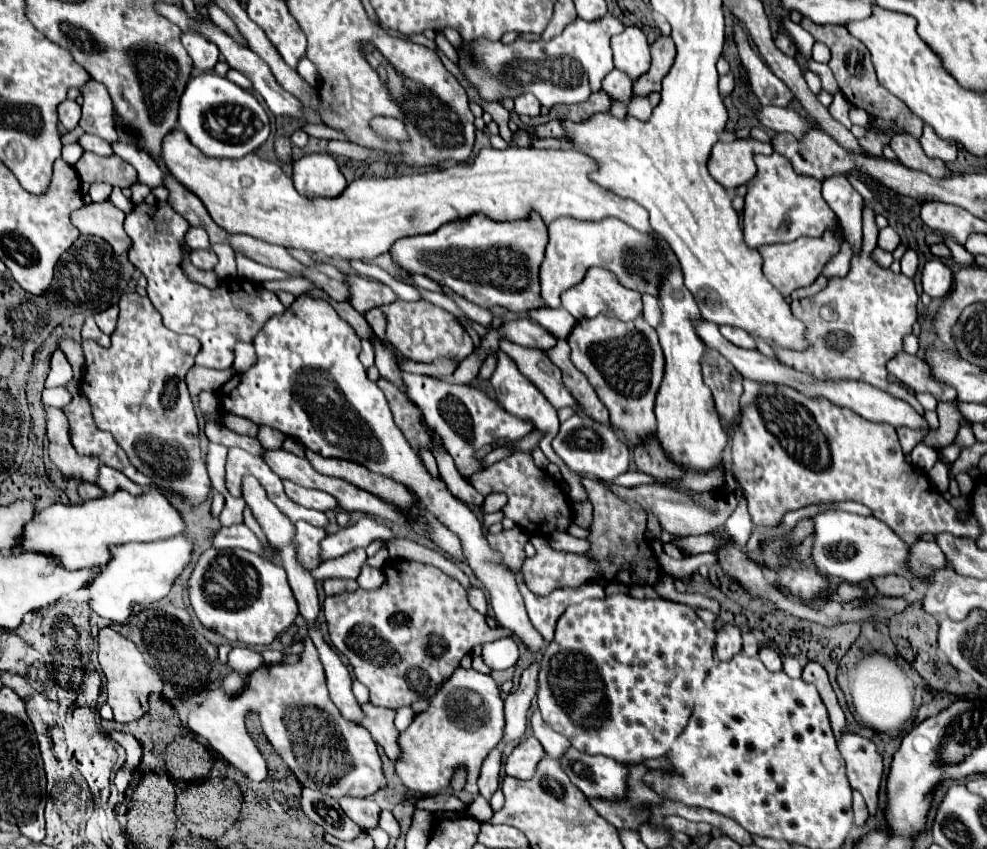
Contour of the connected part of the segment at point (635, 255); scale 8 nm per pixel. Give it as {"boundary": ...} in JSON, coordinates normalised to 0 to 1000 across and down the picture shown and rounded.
{"boundary":[[[580,256],[563,258],[555,265],[557,284],[553,291],[553,303],[547,314],[549,352],[555,362],[567,362],[569,343],[582,338],[598,314],[612,314],[626,326],[636,340],[657,345],[667,352],[669,333],[679,317],[687,317],[681,293],[675,289],[667,274],[648,274],[628,258],[610,258],[606,263],[586,260]]]}

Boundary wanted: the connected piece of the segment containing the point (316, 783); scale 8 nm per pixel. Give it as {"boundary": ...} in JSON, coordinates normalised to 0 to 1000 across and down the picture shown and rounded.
{"boundary":[[[312,750],[306,755],[308,767],[304,769],[302,781],[261,786],[251,795],[251,804],[241,819],[231,819],[223,804],[215,807],[209,823],[195,833],[190,856],[205,866],[231,899],[255,920],[263,921],[271,915],[270,896],[248,854],[249,840],[261,837],[267,866],[308,927],[324,929],[340,941],[375,939],[393,925],[383,880],[373,859],[344,845],[342,833],[332,821],[322,767]]]}

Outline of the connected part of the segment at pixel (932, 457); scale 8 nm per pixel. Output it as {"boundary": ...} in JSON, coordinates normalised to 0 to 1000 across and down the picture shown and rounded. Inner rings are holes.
{"boundary":[[[938,522],[928,524],[926,531],[922,534],[922,538],[924,538],[924,548],[926,548],[928,552],[936,555],[936,557],[940,557],[940,555],[946,550],[946,545],[950,543],[948,529],[942,527],[942,524],[938,524]]]}

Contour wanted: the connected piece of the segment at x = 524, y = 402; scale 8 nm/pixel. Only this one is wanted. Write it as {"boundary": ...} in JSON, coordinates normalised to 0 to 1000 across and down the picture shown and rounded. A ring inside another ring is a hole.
{"boundary":[[[509,413],[503,416],[503,435],[501,435],[501,442],[496,444],[496,451],[498,451],[501,463],[503,463],[501,470],[509,477],[509,482],[513,482],[515,486],[521,486],[521,491],[529,491],[531,496],[537,496],[537,498],[541,501],[541,508],[549,508],[549,510],[551,510],[549,517],[545,519],[545,527],[551,531],[551,536],[553,536],[559,545],[563,545],[567,551],[570,564],[578,574],[576,584],[579,589],[581,591],[591,590],[595,585],[595,582],[589,569],[590,562],[584,559],[584,557],[580,557],[580,555],[573,550],[569,541],[563,535],[559,524],[557,524],[559,517],[561,517],[563,510],[565,510],[565,503],[567,503],[563,482],[553,472],[553,468],[551,468],[533,444],[529,444],[529,439],[527,439],[525,432],[521,430],[521,425],[519,425],[513,416],[509,416]]]}

